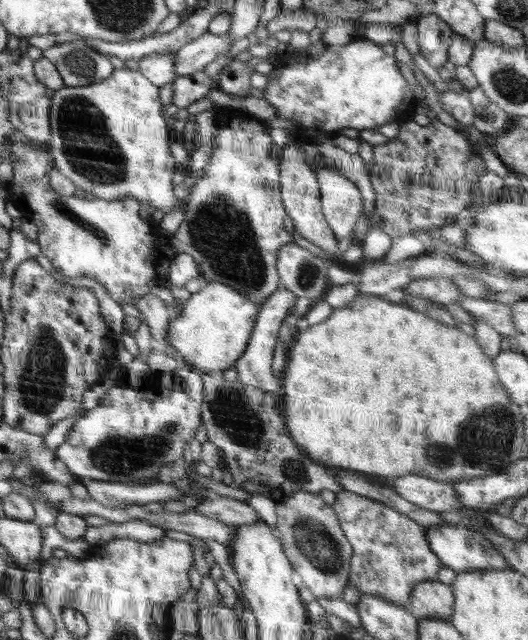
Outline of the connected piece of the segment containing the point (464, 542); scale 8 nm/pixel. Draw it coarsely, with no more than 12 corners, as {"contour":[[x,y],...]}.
{"contour":[[425,526],[437,558],[456,572],[512,570],[478,530]]}

